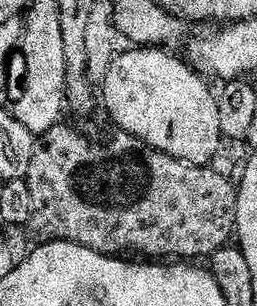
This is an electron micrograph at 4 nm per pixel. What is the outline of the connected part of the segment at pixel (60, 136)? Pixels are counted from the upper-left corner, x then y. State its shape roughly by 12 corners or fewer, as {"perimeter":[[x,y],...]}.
{"perimeter":[[62,122],[28,227],[105,256],[197,262],[234,239],[221,172]]}

